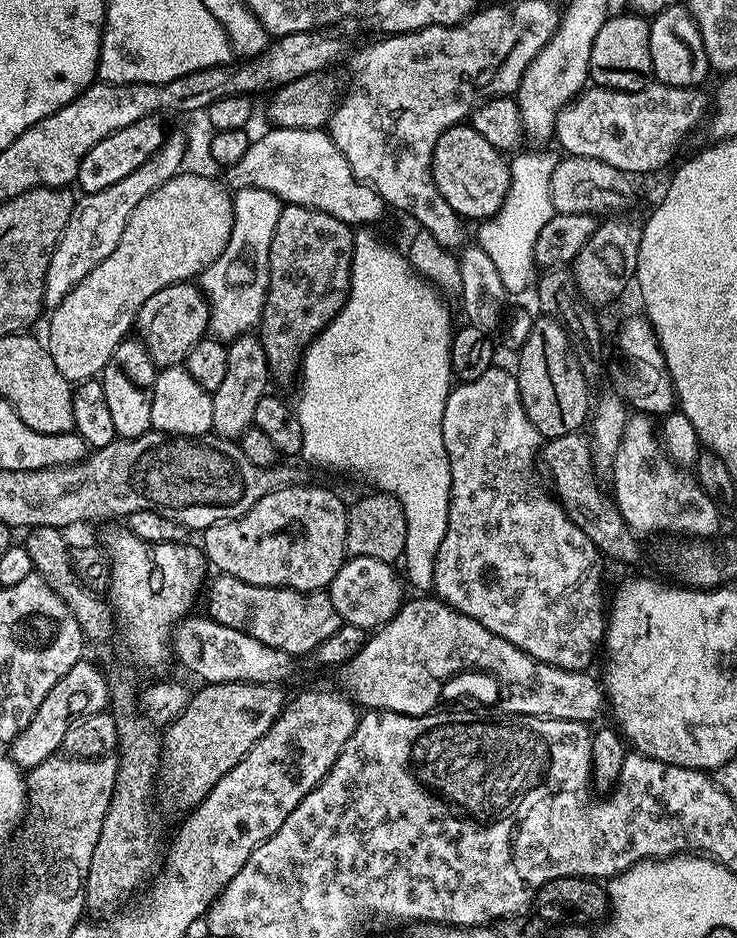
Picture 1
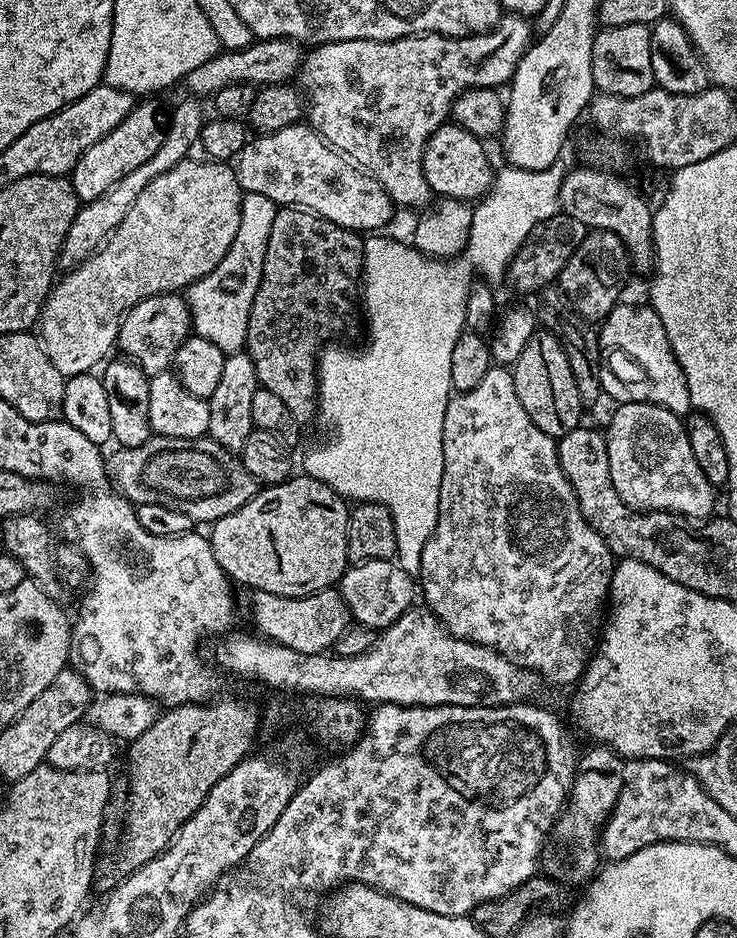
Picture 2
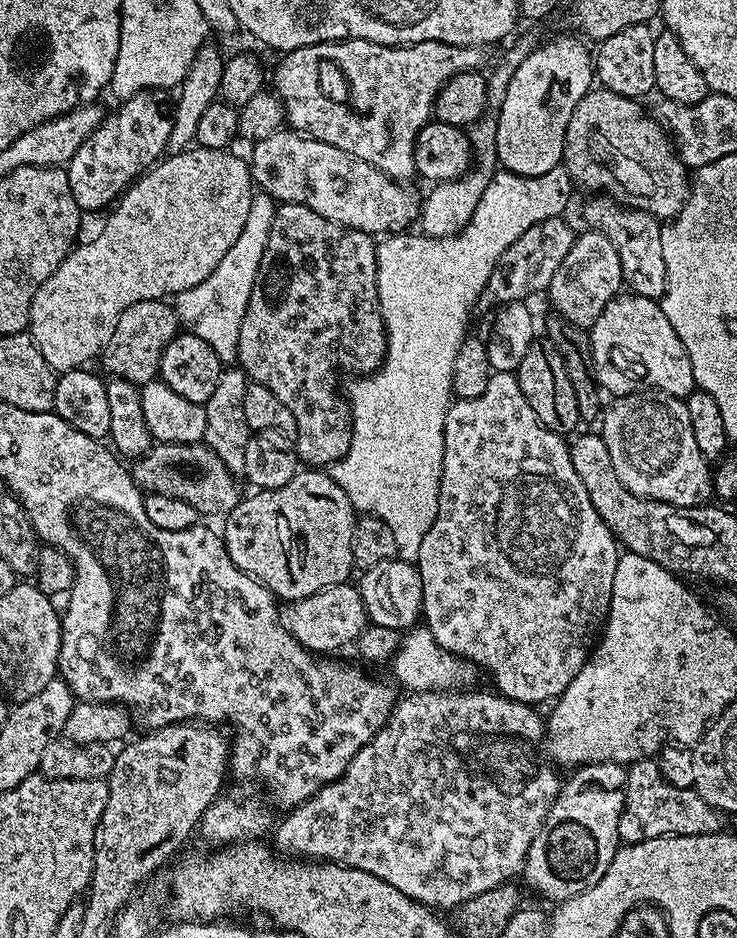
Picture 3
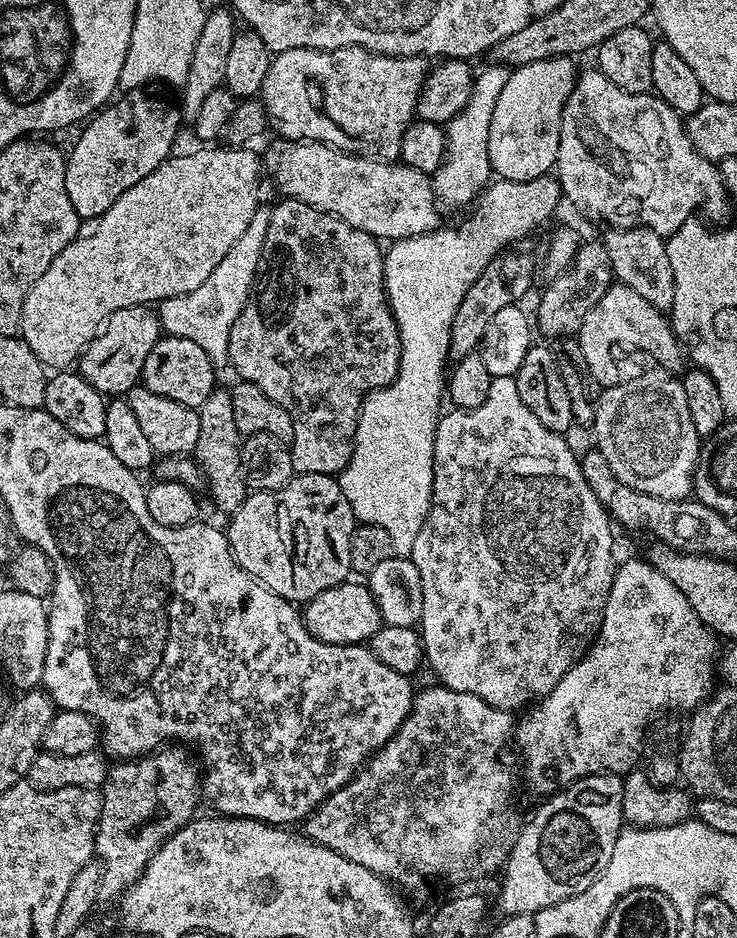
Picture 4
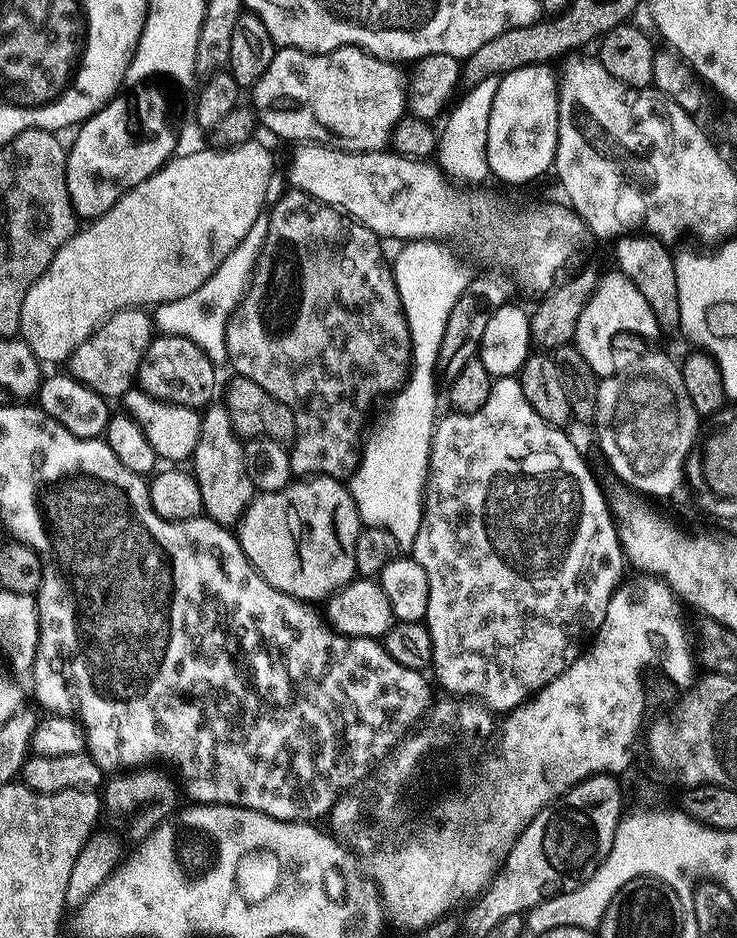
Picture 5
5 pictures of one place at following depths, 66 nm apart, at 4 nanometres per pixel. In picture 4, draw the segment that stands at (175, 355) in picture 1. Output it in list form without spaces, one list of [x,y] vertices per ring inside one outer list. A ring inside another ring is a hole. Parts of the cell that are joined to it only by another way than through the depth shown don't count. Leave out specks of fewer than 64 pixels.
[[[138,304],[115,310],[112,316],[108,317],[98,335],[81,352],[78,361],[81,378],[90,382],[94,390],[103,392],[105,397],[123,397],[131,388],[141,383],[146,358],[150,358],[150,350],[154,350],[161,335],[159,315],[151,307]]]

